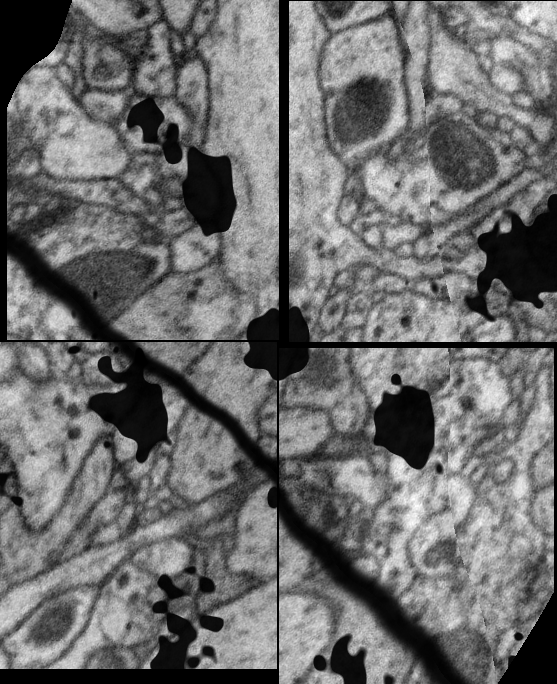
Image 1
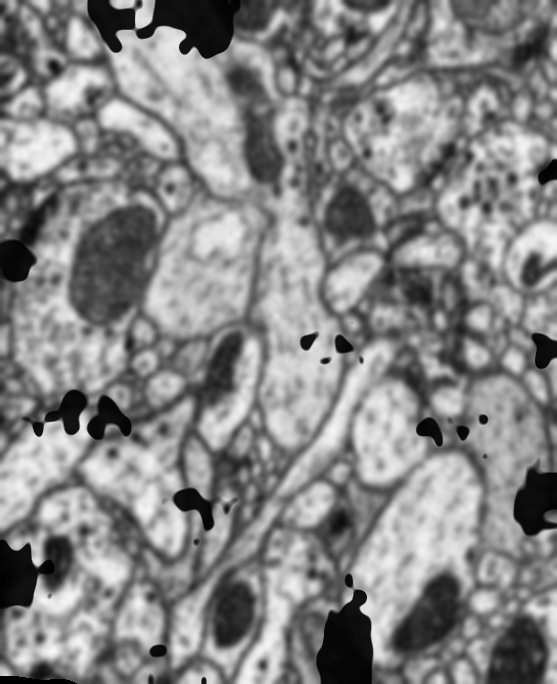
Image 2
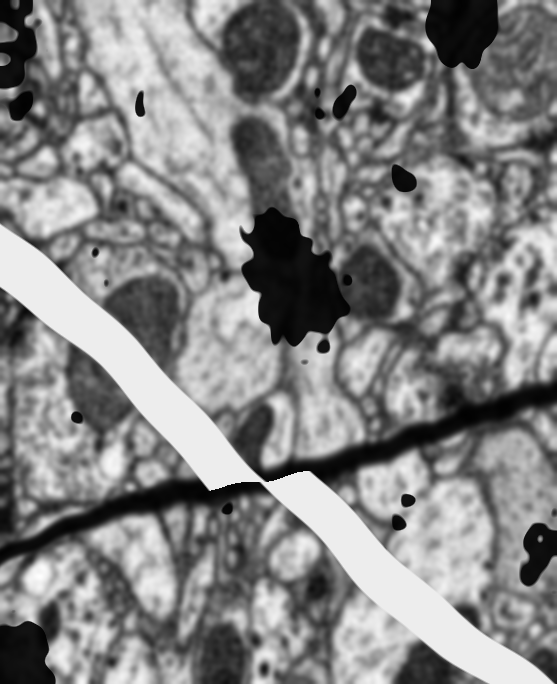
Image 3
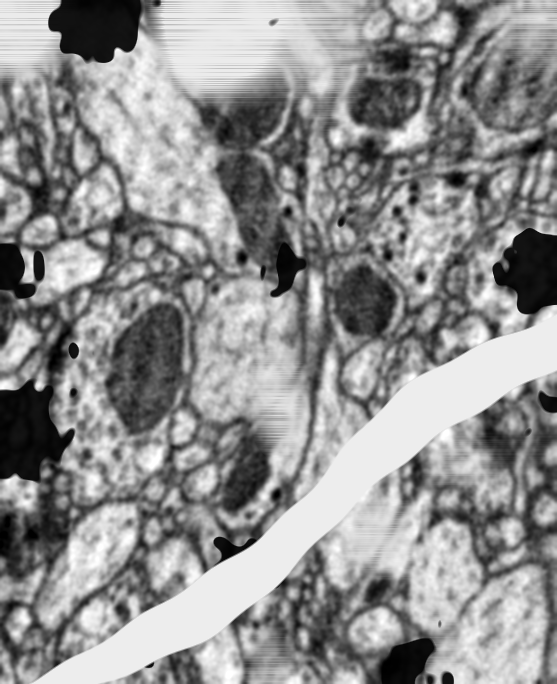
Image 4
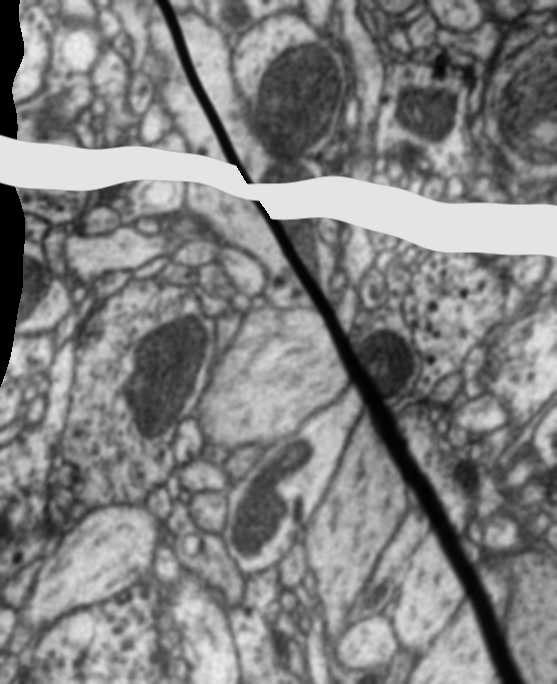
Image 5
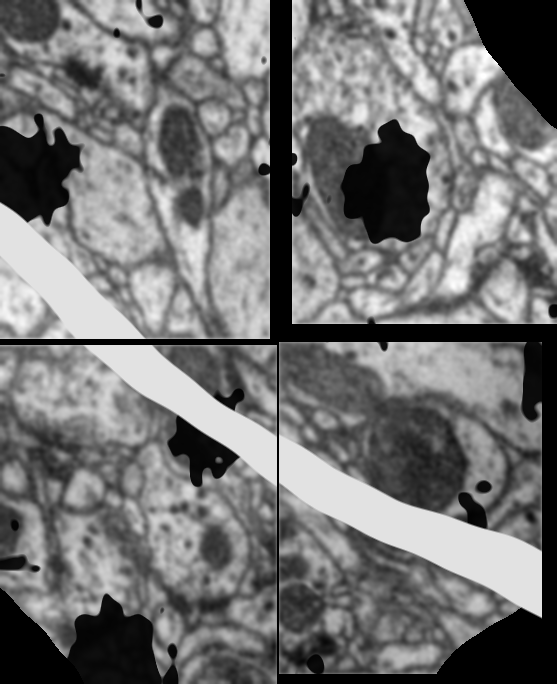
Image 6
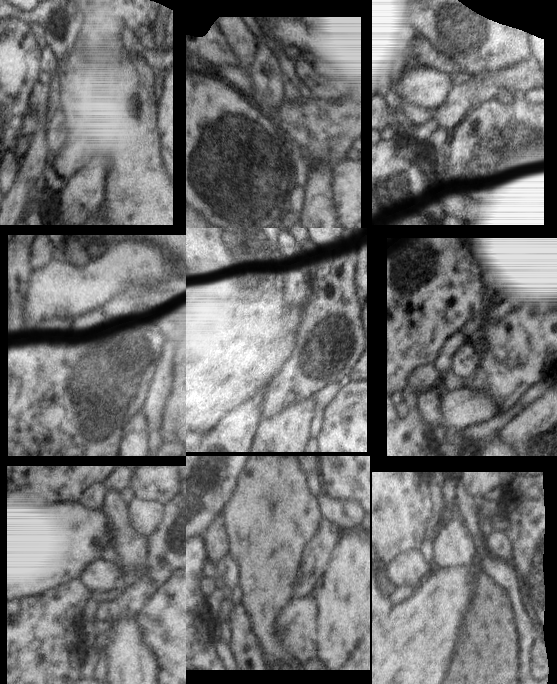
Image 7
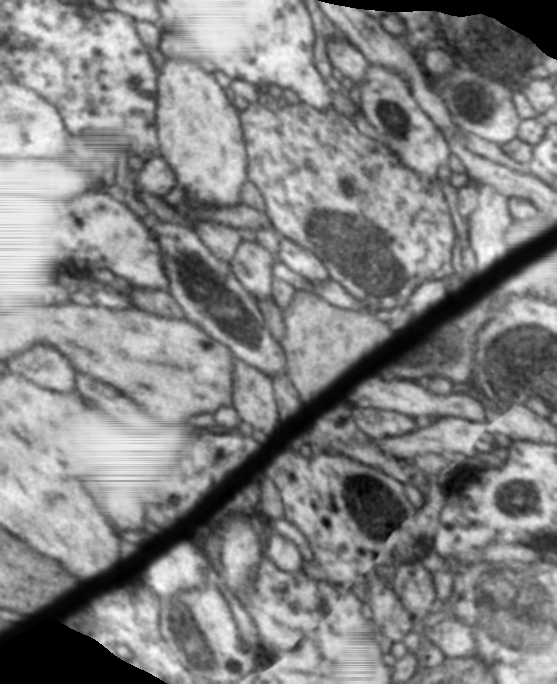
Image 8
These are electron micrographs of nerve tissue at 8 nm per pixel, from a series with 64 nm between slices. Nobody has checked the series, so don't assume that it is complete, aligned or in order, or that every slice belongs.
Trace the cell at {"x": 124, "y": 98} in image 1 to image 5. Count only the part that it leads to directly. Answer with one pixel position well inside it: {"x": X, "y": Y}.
{"x": 101, "y": 220}

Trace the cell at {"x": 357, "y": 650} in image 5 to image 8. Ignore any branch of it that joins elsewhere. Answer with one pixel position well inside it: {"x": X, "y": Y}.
{"x": 45, "y": 366}

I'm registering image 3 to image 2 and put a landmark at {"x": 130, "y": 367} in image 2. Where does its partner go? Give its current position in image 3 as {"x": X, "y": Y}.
{"x": 126, "y": 476}

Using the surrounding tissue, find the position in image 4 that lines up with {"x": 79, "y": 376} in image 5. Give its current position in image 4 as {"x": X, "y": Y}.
{"x": 61, "y": 394}

